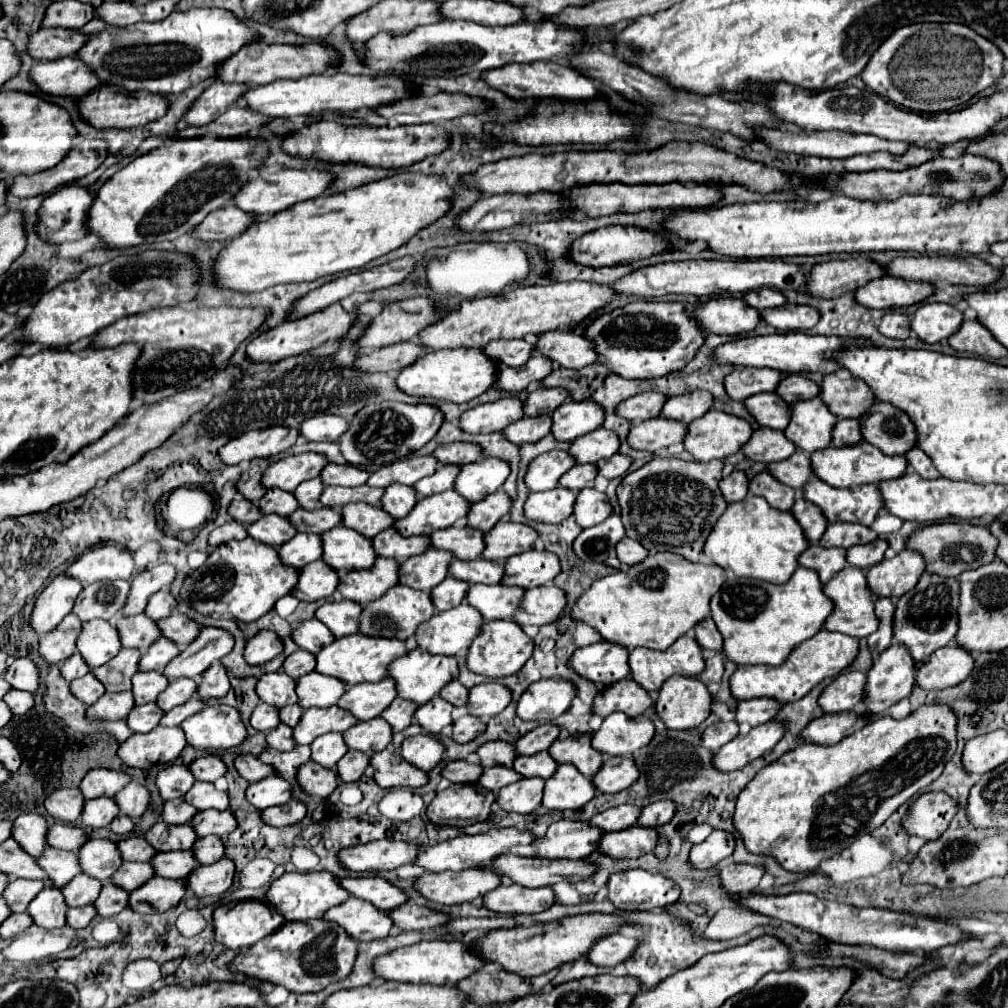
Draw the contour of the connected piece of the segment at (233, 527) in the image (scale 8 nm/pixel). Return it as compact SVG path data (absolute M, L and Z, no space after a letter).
M229 521L217 529L213 529L209 533L209 545L211 547L219 547L231 539L245 539L247 533L245 533L245 525L237 523L237 521Z

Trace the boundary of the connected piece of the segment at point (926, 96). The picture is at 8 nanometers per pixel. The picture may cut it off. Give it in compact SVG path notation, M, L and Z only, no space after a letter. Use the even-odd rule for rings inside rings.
M913 23L897 29L887 41L883 41L883 45L873 53L871 61L863 69L861 79L883 99L909 111L931 115L965 105L971 101L971 97L993 85L1001 73L1001 51L985 37L973 33L973 29L961 23ZM963 39L973 41L981 57L965 57Z

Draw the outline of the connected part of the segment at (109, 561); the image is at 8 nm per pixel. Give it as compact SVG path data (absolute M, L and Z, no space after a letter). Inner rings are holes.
M105 545L87 551L75 563L65 569L65 575L77 579L83 585L101 579L131 579L133 577L133 555L129 549L121 549L115 545Z

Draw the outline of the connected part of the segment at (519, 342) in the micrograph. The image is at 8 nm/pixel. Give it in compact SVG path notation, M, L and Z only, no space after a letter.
M497 339L483 347L483 353L501 365L507 367L521 367L533 353L533 345L525 339Z

